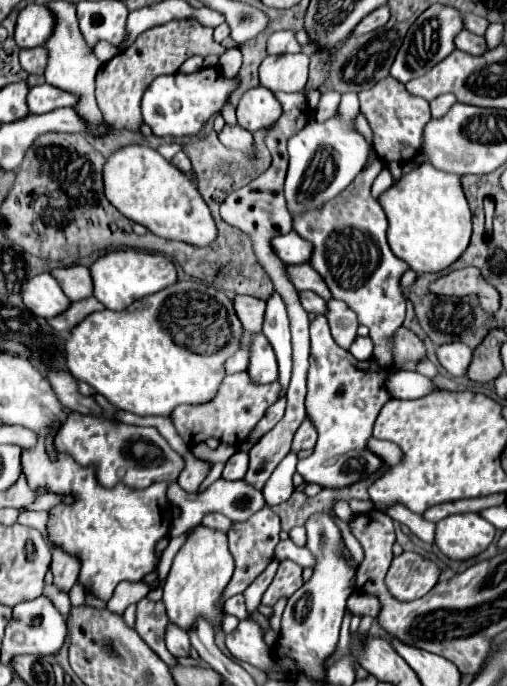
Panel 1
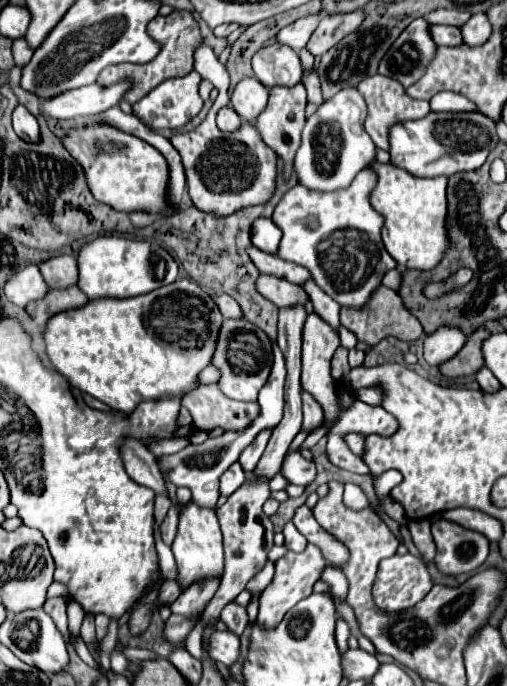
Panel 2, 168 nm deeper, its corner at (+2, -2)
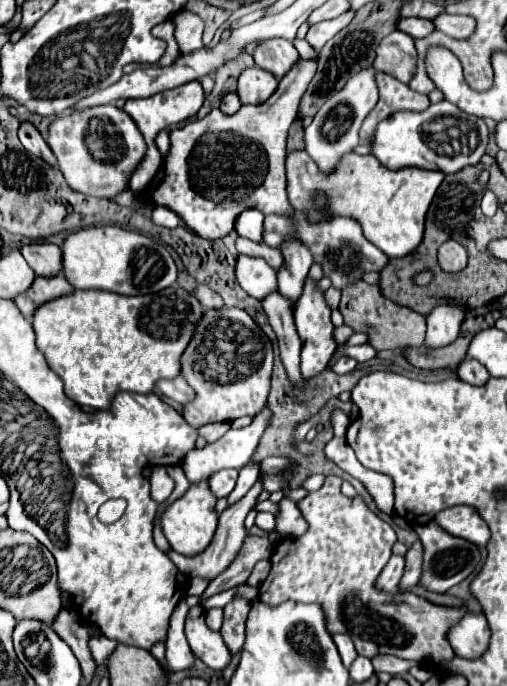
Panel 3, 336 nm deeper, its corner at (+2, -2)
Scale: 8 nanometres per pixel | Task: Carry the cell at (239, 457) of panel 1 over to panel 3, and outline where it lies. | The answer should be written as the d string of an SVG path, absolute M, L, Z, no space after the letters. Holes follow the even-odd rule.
M219 470L219 474L211 476L209 488L217 498L225 498L233 492L235 484L237 484L237 470Z

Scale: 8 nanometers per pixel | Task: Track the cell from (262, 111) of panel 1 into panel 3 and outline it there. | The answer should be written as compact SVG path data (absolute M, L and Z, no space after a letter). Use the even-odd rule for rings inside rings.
M257 66L241 72L237 82L237 96L243 104L261 104L265 102L277 88L277 80L273 74L259 70Z

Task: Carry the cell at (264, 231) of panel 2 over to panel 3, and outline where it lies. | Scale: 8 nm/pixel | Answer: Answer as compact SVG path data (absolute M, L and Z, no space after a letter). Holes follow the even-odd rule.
M259 210L243 212L235 222L235 230L243 238L249 238L253 242L263 242L263 220L265 216Z

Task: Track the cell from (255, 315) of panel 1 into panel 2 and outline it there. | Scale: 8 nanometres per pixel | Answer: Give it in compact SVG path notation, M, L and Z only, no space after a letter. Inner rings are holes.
M219 294L219 296L215 296L215 302L217 302L217 306L219 306L223 318L241 318L241 316L243 316L239 304L237 304L231 296Z

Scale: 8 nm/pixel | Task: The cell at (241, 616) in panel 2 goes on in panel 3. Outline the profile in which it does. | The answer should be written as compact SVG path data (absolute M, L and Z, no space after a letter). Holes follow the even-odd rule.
M237 598L233 602L229 602L223 612L225 612L225 618L223 618L223 628L219 630L227 648L235 654L243 648L243 642L245 642L245 620L247 620L247 614L251 610L251 604L243 598Z

